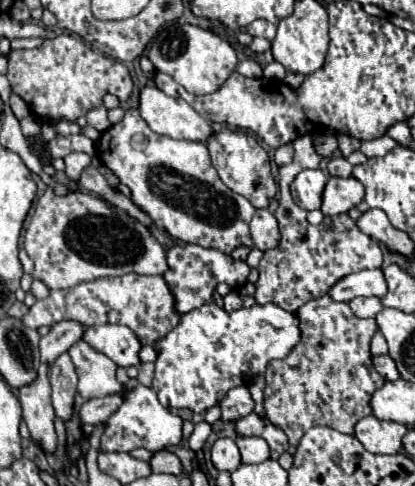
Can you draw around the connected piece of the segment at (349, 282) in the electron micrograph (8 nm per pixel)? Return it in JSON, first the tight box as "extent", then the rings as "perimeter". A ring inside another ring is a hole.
{"extent":[328,269,388,301],"perimeter":[[[380,269],[372,271],[358,271],[352,275],[346,275],[328,291],[328,295],[334,301],[350,301],[354,297],[382,297],[386,295],[388,287],[384,281],[384,275]]]}

